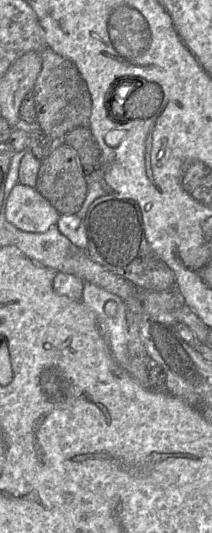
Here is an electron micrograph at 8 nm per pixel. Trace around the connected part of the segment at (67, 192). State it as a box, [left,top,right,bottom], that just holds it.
[35,144,88,214]

